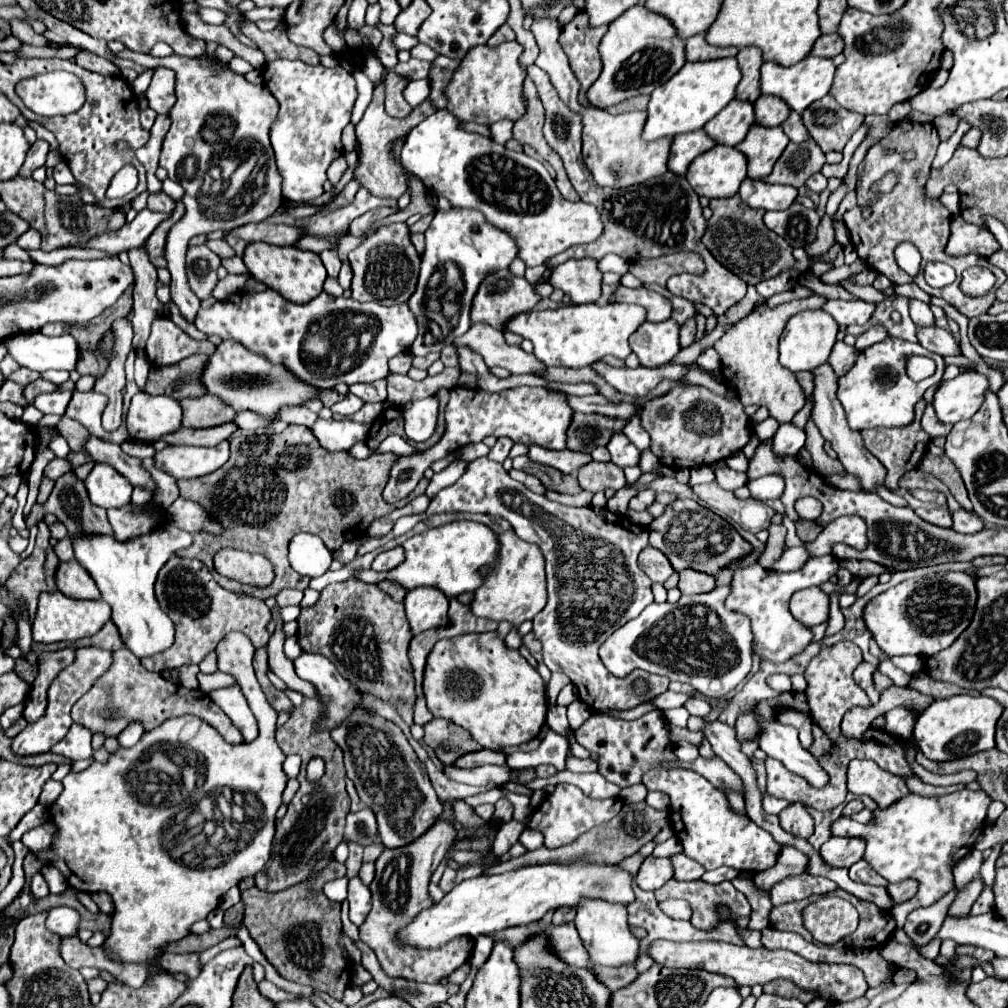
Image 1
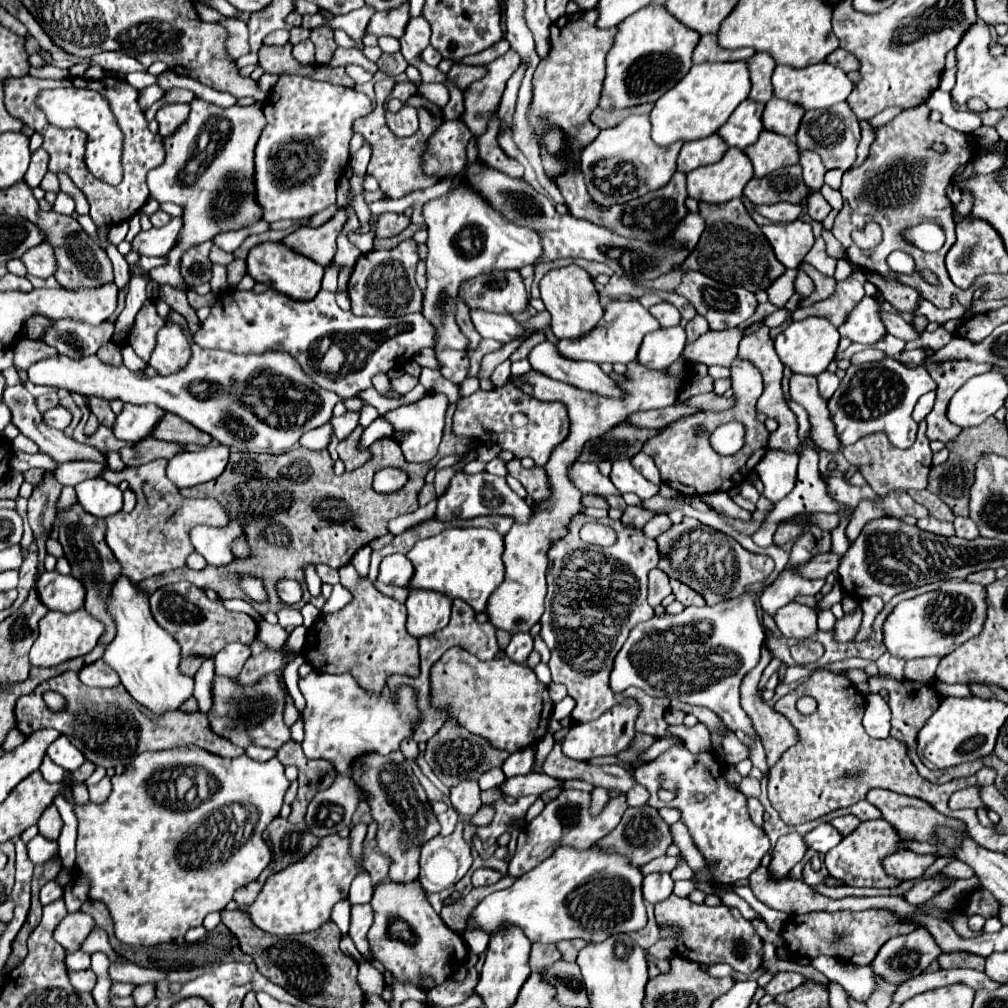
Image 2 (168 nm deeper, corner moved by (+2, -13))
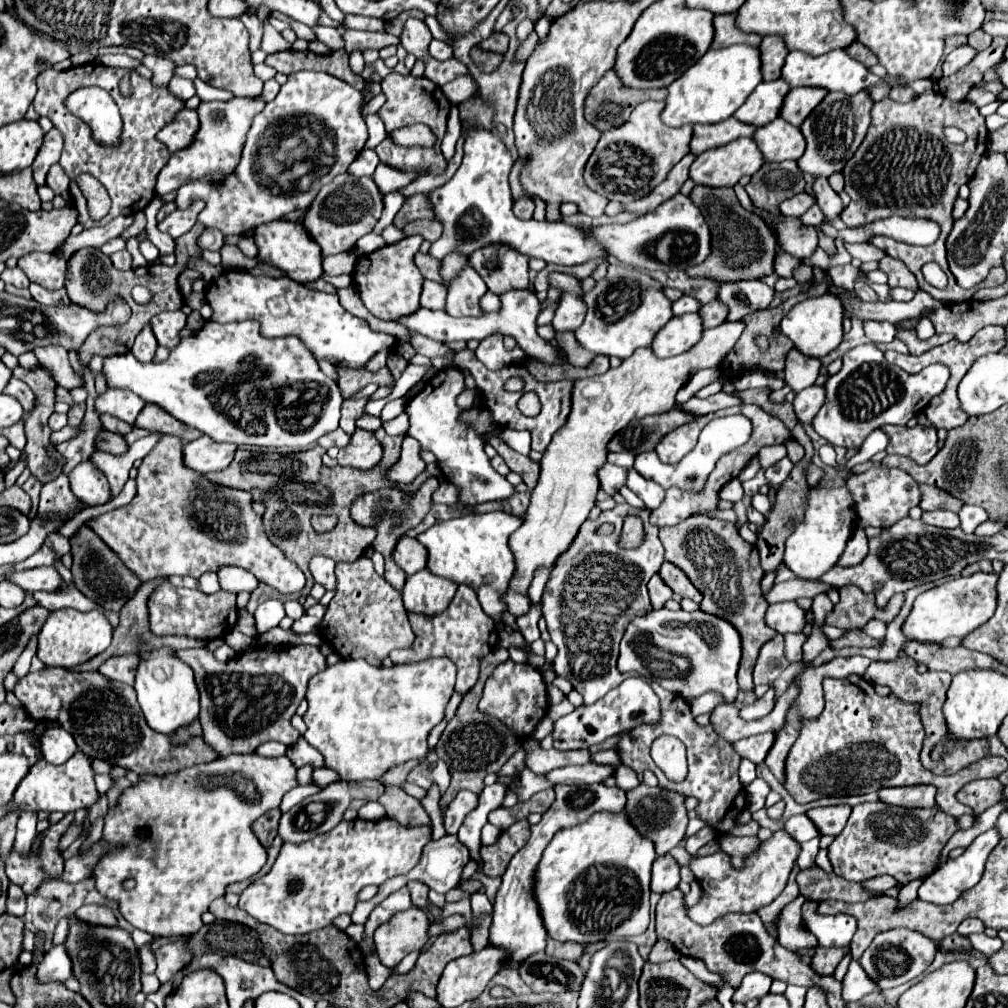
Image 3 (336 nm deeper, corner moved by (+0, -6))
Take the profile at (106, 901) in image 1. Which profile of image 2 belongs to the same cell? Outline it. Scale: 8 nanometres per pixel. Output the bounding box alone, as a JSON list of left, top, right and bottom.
[81,927,123,961]

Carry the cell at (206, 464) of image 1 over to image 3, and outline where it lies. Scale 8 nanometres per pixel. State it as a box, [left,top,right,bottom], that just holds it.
[183,434,235,474]

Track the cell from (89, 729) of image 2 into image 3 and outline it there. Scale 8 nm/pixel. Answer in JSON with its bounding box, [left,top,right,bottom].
[15,668,217,776]

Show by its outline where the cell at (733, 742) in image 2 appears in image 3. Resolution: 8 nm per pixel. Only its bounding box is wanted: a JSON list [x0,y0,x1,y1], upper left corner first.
[735,732,775,764]

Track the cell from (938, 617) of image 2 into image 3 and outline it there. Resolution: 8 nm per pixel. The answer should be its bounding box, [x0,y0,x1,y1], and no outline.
[903,572,997,642]

